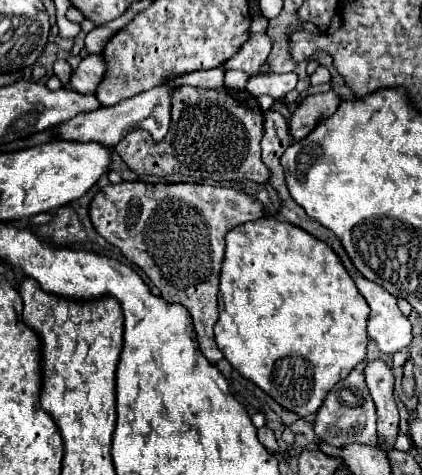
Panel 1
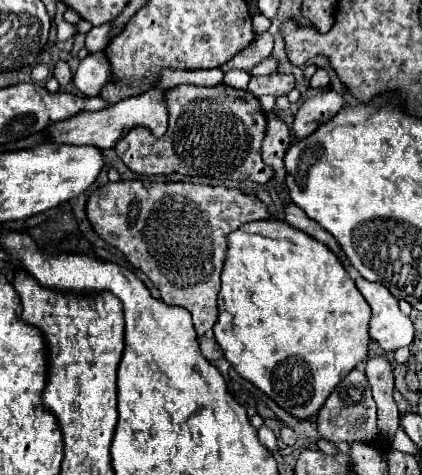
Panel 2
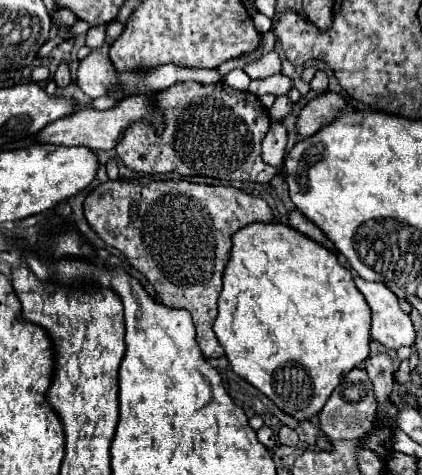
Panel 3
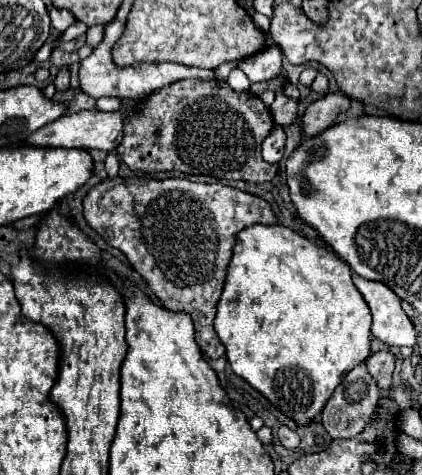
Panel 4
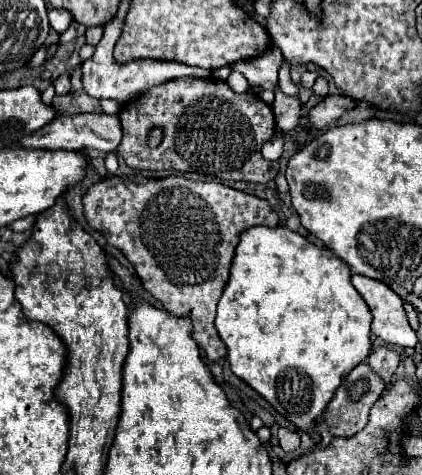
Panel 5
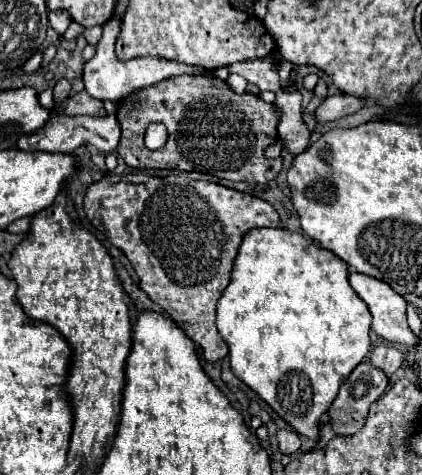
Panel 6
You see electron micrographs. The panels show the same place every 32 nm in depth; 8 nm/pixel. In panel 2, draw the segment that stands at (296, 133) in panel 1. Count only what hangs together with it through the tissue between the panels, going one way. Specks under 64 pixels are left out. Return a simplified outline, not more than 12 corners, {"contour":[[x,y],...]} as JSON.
{"contour":[[322,90],[300,106],[294,118],[296,136],[310,136],[332,120],[344,98]]}

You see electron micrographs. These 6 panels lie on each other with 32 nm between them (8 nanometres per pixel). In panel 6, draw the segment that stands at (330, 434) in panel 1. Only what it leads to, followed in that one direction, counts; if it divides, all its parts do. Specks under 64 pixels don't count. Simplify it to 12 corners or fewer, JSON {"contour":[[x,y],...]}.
{"contour":[[358,364],[328,410],[334,432],[358,432],[390,380]]}

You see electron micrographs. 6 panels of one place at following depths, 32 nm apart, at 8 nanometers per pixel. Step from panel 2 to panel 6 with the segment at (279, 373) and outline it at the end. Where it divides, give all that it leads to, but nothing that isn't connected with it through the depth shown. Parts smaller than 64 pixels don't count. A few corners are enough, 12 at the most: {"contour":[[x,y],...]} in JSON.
{"contour":[[244,236],[216,324],[296,434],[370,352],[336,254]]}

